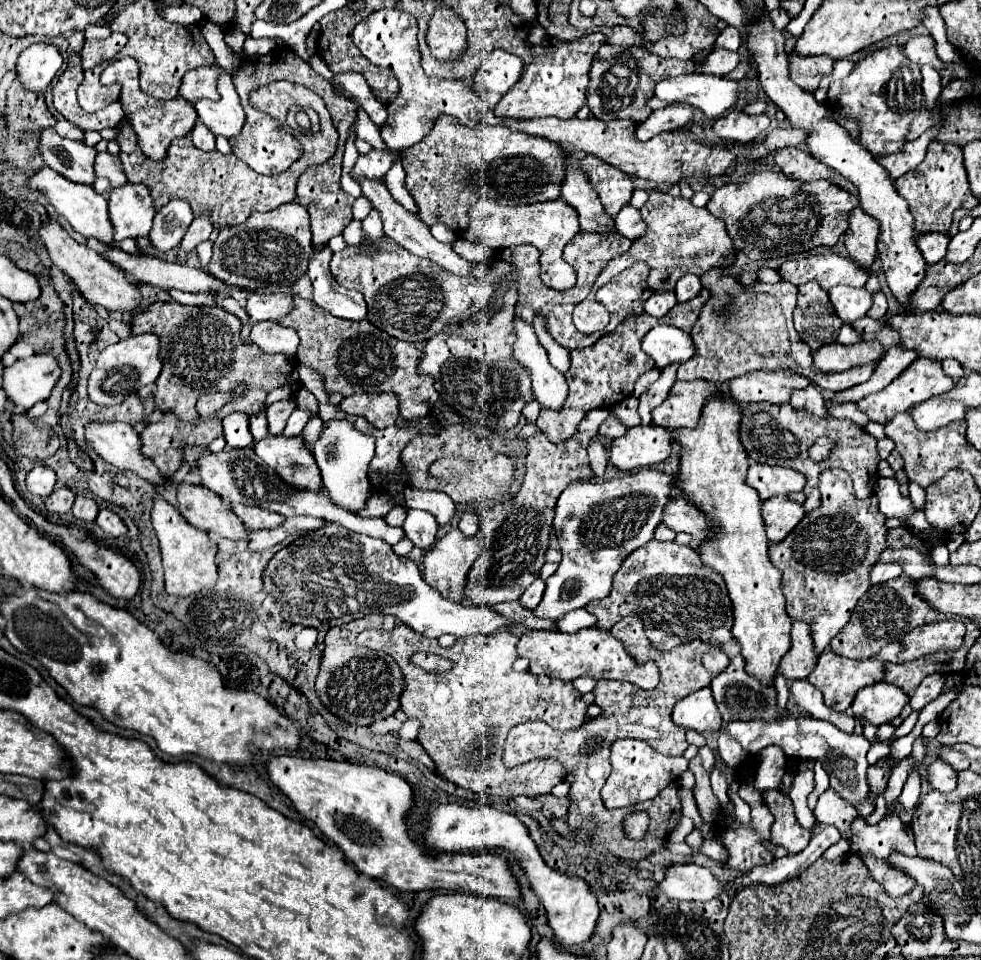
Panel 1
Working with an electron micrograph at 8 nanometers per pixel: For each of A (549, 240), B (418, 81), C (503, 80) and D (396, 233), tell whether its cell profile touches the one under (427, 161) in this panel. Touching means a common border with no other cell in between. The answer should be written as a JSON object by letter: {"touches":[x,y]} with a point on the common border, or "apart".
{"A":{"touches":[503,204]},"B":{"touches":[432,126]},"C":"apart","D":{"touches":[423,221]}}

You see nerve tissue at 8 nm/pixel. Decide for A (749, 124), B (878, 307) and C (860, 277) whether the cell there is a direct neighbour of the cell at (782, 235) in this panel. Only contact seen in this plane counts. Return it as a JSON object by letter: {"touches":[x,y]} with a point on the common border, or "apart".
{"A":"apart","B":"apart","C":{"touches":[797,255]}}

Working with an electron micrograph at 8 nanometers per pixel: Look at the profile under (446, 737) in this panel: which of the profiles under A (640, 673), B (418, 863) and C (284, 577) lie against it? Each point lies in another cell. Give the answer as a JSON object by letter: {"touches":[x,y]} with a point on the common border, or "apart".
{"A":{"touches":[549,677]},"B":"apart","C":{"touches":[416,631]}}

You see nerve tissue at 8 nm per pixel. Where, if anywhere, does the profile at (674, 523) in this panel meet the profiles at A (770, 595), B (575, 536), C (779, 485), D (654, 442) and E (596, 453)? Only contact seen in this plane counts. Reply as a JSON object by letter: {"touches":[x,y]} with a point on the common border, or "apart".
{"A":{"touches":[701,514]},"B":{"touches":[664,506]},"C":"apart","D":"apart","E":"apart"}

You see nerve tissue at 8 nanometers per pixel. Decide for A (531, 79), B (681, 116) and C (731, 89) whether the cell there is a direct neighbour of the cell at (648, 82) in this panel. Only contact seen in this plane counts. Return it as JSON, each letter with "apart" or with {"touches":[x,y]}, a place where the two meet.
{"A":{"touches":[589,72]},"B":{"touches":[645,119]},"C":{"touches":[669,77]}}

